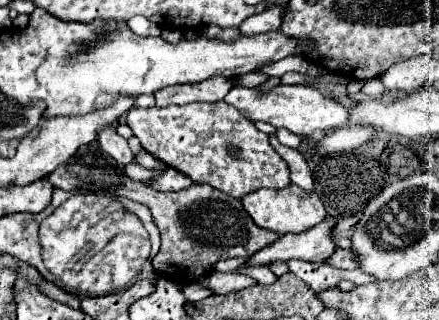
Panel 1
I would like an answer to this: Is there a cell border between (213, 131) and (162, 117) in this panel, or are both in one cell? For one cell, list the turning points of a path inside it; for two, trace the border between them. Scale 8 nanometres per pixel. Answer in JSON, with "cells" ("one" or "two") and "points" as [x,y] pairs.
{"cells":"one","points":[[193,112]]}

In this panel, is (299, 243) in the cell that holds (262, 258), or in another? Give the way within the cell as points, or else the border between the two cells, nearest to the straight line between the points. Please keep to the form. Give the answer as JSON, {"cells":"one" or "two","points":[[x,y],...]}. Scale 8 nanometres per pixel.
{"cells":"one","points":[[281,253]]}

